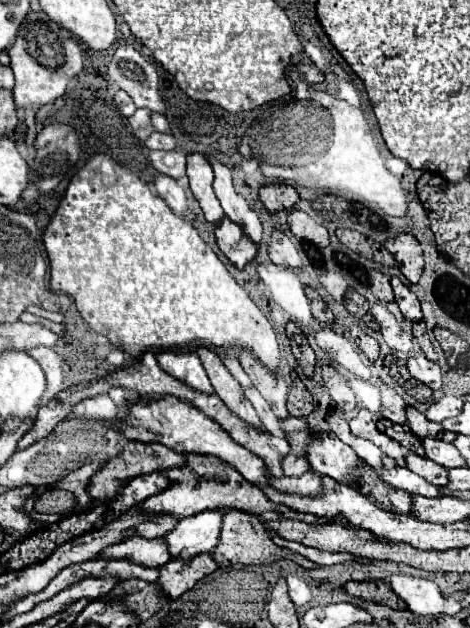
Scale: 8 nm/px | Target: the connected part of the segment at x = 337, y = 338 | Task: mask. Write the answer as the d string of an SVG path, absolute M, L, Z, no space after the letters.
M325 328L321 332L315 334L315 340L319 344L319 348L323 352L327 352L331 356L331 360L335 360L337 364L341 364L345 370L365 378L367 376L367 366L363 364L359 352L355 350L355 346L341 334L333 332L331 328Z

